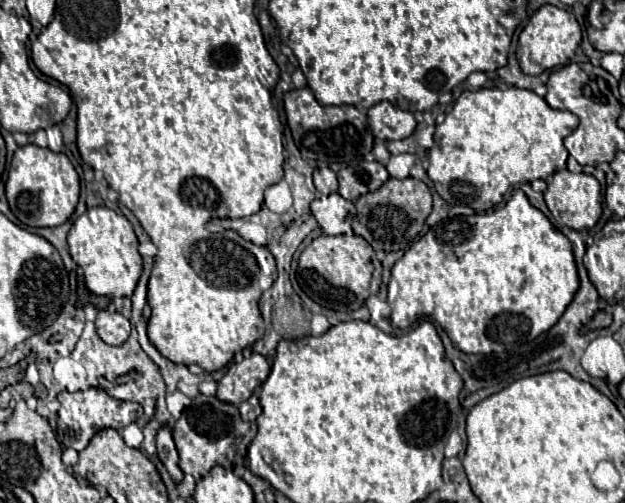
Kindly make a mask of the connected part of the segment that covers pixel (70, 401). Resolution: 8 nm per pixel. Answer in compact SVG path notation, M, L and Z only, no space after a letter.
M61 392L59 402L61 408L57 418L57 438L63 446L83 450L95 434L95 428L89 424L87 414L83 410L83 400L79 394Z

